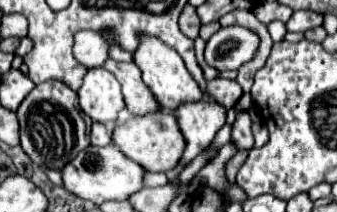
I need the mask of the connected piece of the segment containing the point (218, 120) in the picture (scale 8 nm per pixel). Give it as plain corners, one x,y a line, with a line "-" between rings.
214,100
184,102
174,110
174,116
178,120
178,126
182,128
186,148
178,166
166,172
170,180
182,172
186,162
194,160
200,152
204,152
214,140
216,132
226,124
226,110
218,106

